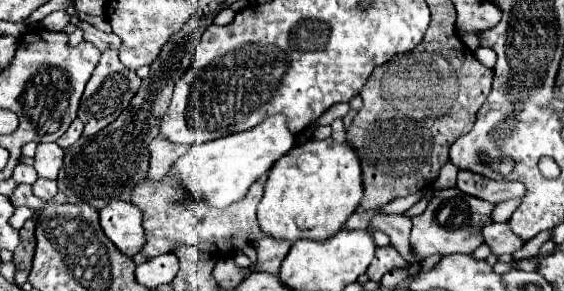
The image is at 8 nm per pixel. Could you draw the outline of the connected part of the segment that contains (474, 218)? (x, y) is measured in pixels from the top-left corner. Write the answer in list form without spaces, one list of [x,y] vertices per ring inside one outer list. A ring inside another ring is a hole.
[[[449,188],[449,190],[439,190],[437,196],[429,202],[427,210],[413,220],[411,228],[411,250],[417,262],[423,262],[429,256],[449,256],[449,254],[473,254],[477,246],[483,244],[481,228],[491,224],[491,214],[493,214],[495,204],[483,202],[475,196],[463,194],[459,188]]]

